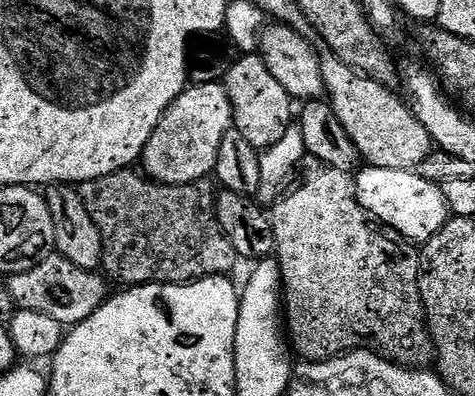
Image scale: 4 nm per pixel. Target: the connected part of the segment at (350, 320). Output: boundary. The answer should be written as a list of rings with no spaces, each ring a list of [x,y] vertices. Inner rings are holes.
[[[305,156],[294,180],[281,192],[280,196],[270,205],[272,230],[276,240],[275,258],[280,265],[280,283],[282,286],[282,313],[286,318],[286,336],[297,358],[309,361],[329,361],[335,357],[343,357],[345,353],[353,351],[367,351],[376,353],[396,365],[405,369],[419,369],[433,364],[434,350],[432,336],[428,330],[428,316],[422,303],[420,294],[420,249],[413,242],[408,241],[398,231],[371,217],[358,203],[356,198],[356,182],[352,173],[343,173],[318,159]]]

